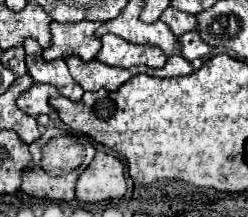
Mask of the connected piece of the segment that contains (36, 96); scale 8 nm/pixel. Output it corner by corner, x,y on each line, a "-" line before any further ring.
35,83
33,89
29,89
25,95
21,95
17,99
17,107
33,117
37,115
49,115
53,113
53,107
49,105
51,97
57,97
59,91
53,85
43,85
43,83

